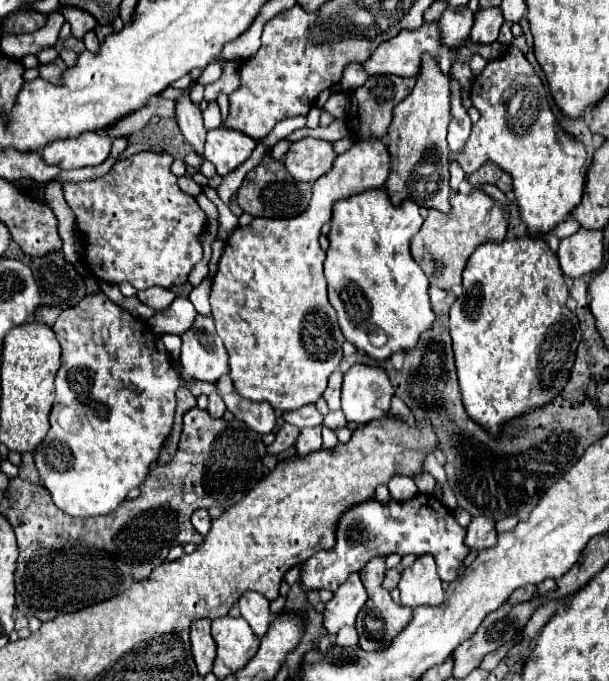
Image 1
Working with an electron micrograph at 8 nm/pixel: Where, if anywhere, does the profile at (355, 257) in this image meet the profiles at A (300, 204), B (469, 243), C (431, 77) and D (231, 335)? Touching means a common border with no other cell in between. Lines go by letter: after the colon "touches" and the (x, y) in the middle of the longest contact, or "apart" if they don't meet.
A: apart
B: touches (414, 259)
C: touches (402, 201)
D: touches (329, 300)

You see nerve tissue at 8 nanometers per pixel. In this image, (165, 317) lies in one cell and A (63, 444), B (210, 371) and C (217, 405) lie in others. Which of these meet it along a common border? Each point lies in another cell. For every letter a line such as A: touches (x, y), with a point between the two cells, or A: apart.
A: touches (153, 330)
B: touches (190, 327)
C: apart

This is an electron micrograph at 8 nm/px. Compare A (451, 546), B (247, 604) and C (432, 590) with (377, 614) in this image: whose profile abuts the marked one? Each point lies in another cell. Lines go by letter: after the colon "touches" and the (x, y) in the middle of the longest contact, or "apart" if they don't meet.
A: touches (370, 559)
B: apart
C: touches (406, 605)

